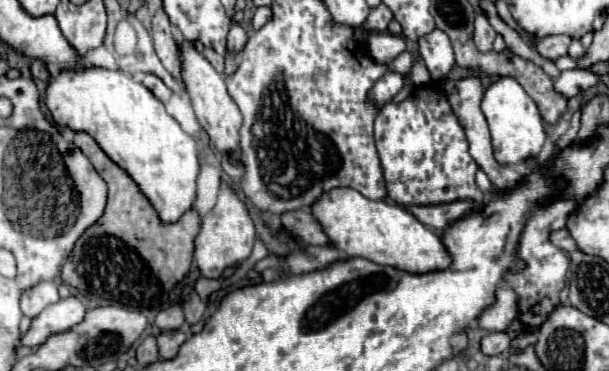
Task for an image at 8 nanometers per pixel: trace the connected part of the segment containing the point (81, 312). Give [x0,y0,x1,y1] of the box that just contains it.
[21,296,87,348]

